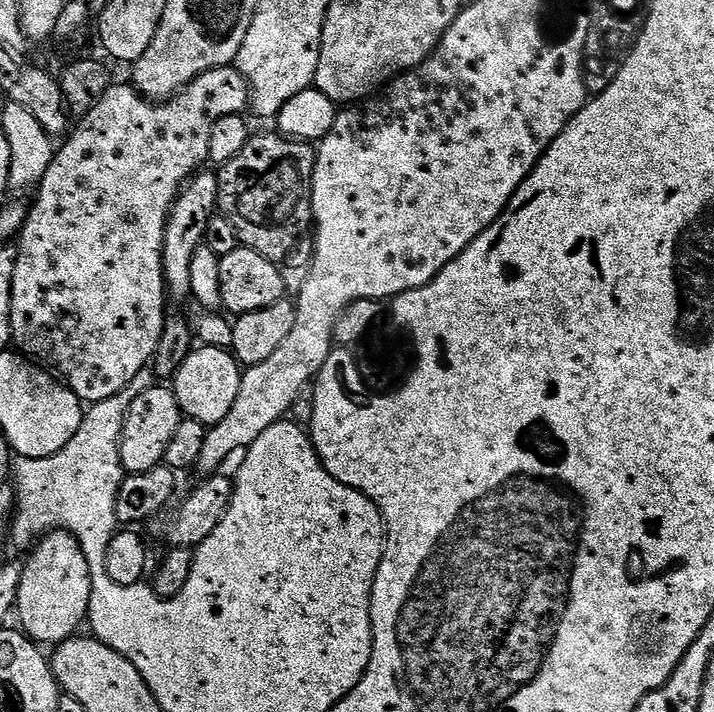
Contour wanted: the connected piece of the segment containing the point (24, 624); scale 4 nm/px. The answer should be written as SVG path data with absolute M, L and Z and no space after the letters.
M69 532L47 533L36 546L32 557L23 561L20 569L14 612L17 617L20 615L19 627L28 639L41 646L55 646L77 635L88 619L92 589L90 566L79 542Z

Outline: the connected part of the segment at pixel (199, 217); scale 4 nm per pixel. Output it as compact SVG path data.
M197 171L188 177L180 193L176 196L176 201L172 204L168 212L168 221L164 230L164 253L162 262L164 263L164 283L167 291L172 292L180 300L188 300L191 297L190 266L194 259L195 251L204 244L204 235L208 229L208 224L217 211L216 194L218 192L217 173Z

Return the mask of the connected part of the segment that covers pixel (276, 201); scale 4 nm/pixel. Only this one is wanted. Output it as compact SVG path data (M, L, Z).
M275 131L264 132L261 136L249 135L246 146L242 146L240 156L240 220L266 230L276 230L294 222L298 210L300 194L311 192L312 175L316 165L316 148L303 140L289 139Z

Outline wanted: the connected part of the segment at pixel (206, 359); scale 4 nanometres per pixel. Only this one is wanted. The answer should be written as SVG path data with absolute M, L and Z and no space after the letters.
M200 346L182 362L174 377L174 391L180 411L187 419L197 420L206 426L222 422L238 398L238 386L242 375L242 365L228 348Z

